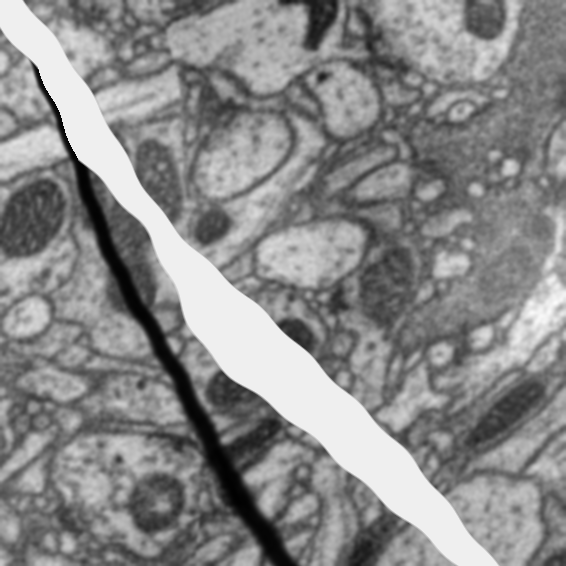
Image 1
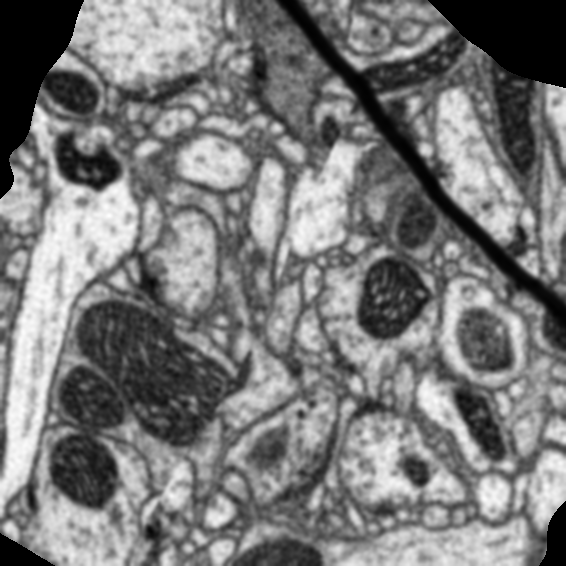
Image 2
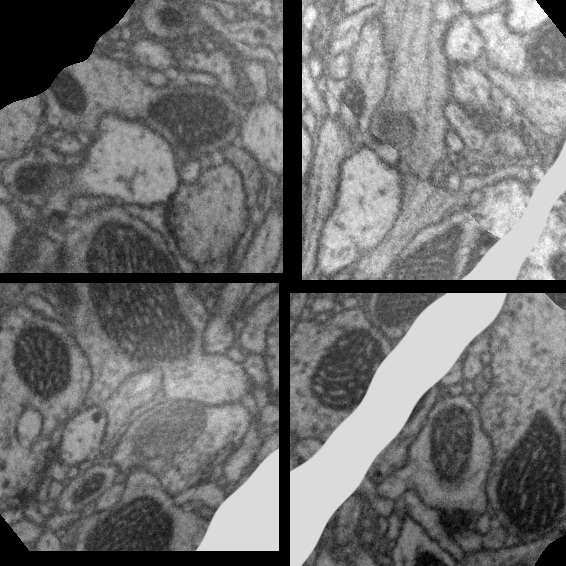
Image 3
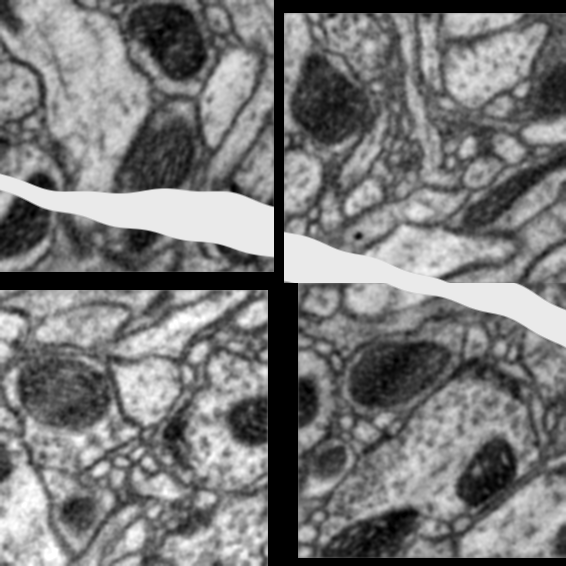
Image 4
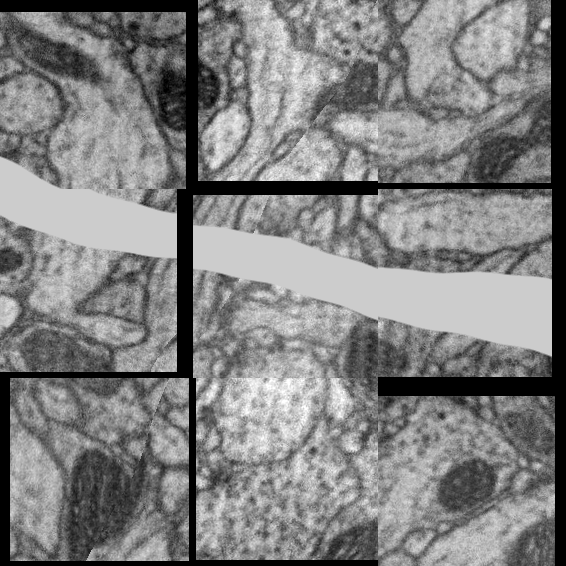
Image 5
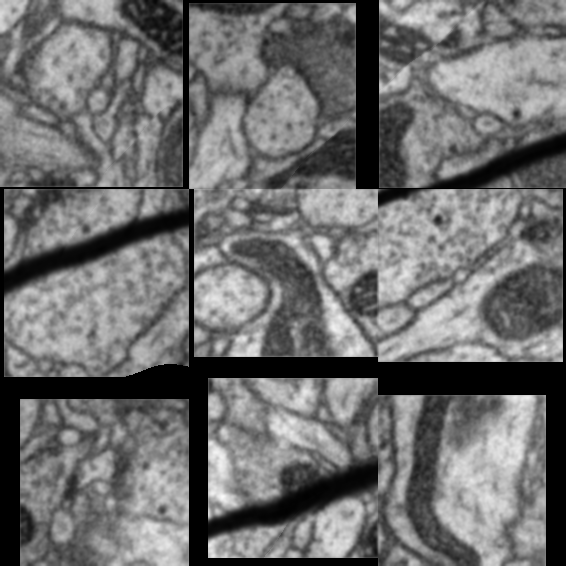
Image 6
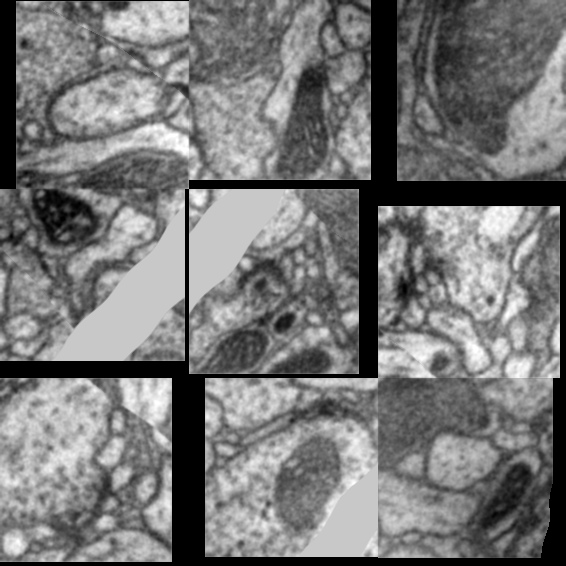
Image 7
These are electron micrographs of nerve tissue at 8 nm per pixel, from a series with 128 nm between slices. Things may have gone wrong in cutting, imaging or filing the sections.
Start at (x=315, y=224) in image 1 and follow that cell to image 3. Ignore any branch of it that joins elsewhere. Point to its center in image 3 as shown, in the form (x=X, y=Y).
(x=369, y=196)

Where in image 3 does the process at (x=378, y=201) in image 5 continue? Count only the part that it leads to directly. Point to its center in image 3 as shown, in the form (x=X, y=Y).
(x=264, y=131)

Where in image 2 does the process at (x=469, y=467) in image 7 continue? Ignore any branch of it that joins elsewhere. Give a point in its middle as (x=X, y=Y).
(x=154, y=27)

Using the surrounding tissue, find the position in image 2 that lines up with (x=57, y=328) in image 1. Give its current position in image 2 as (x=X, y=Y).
(x=193, y=458)

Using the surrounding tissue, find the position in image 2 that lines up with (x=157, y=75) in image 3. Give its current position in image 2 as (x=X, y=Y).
(x=95, y=155)

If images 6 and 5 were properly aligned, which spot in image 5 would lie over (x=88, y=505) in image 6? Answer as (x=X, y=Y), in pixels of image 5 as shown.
(x=274, y=67)

